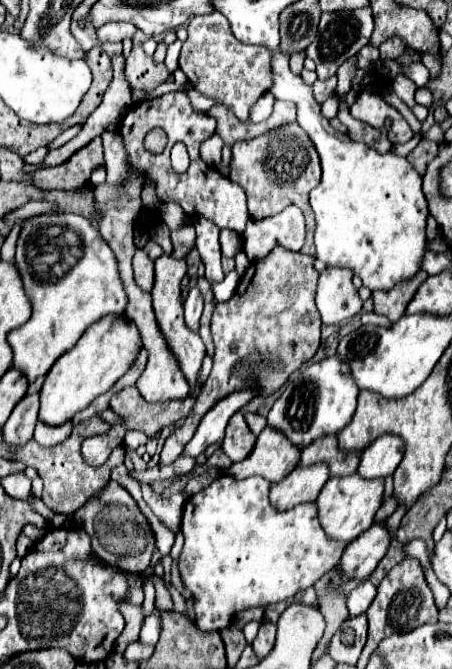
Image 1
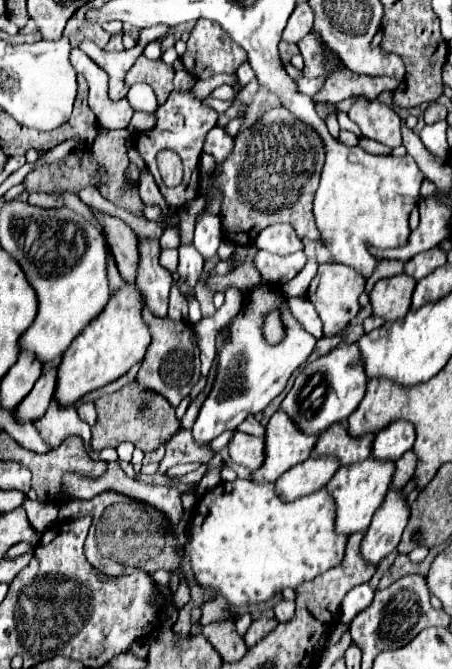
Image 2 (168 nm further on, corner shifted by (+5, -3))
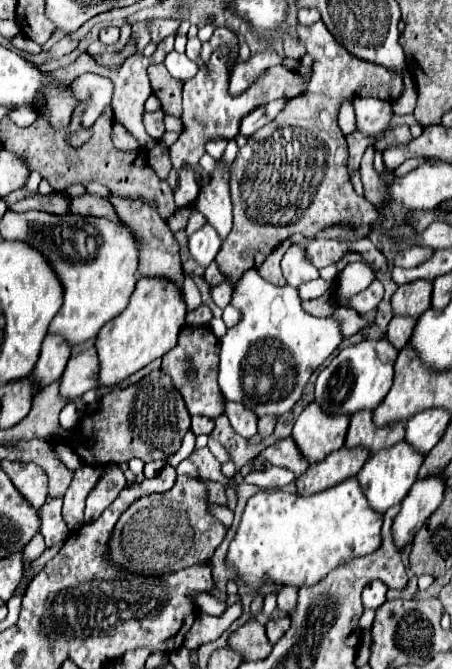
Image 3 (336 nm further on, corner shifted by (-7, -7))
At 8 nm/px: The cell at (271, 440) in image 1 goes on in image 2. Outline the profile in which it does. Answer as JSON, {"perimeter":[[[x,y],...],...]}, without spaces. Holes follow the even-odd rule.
{"perimeter":[[[278,410],[266,428],[266,460],[262,468],[252,474],[252,480],[276,482],[286,470],[312,456],[316,440],[316,436],[300,432],[284,410]]]}

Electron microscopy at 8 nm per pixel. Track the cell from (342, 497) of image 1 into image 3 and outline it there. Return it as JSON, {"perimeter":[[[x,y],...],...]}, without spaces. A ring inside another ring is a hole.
{"perimeter":[[[400,442],[400,444],[394,444],[392,448],[388,448],[388,452],[376,452],[372,454],[364,468],[356,474],[358,478],[358,484],[368,500],[368,504],[384,514],[388,508],[392,506],[398,506],[402,502],[402,498],[410,492],[412,484],[416,482],[416,474],[418,474],[418,468],[422,464],[424,456],[420,456],[412,446],[408,446],[406,442]]]}

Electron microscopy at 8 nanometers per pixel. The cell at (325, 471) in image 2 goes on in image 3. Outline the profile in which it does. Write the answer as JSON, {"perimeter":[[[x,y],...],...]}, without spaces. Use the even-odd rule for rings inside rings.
{"perimeter":[[[340,448],[326,456],[322,462],[310,464],[308,470],[296,478],[296,490],[300,496],[312,496],[316,492],[324,492],[348,478],[354,478],[370,452],[364,448]]]}

